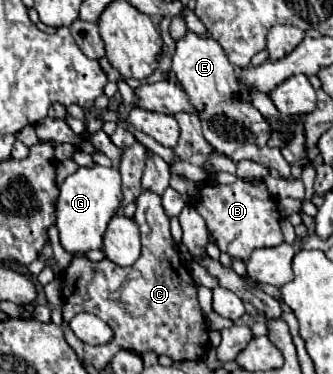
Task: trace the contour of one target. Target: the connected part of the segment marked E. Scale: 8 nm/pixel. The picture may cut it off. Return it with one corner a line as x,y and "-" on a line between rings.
186,33
186,37
176,43
172,73
180,81
194,109
198,109
202,135
214,151
224,153
236,163
242,159
252,159
264,167
276,169
284,179
290,177
290,165
284,161
280,149
268,145
268,123
264,121
260,111
252,107
252,103
240,97
242,85
236,77
236,71
228,61
224,49
214,39
202,39
196,37
196,33

